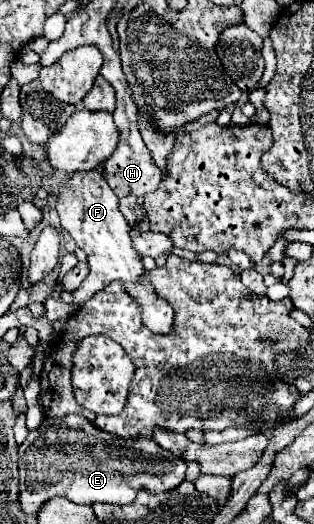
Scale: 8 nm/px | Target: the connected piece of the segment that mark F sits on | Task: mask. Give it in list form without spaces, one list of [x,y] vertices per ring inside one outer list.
[[[102,166],[90,172],[76,172],[72,178],[68,178],[62,186],[60,202],[56,208],[62,220],[62,230],[70,232],[70,236],[78,242],[78,246],[88,254],[88,264],[90,264],[90,274],[80,284],[80,288],[72,292],[74,306],[84,304],[106,284],[118,280],[124,284],[126,292],[132,298],[136,298],[136,302],[140,304],[142,324],[156,334],[172,334],[174,308],[164,298],[156,296],[156,290],[152,288],[152,284],[148,284],[148,278],[146,278],[148,270],[142,266],[142,256],[136,254],[136,250],[132,248],[132,240],[128,236],[130,232],[128,222],[118,210],[116,194],[112,192],[112,188],[106,184],[102,176]]]

